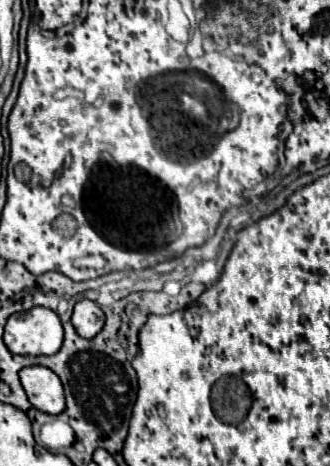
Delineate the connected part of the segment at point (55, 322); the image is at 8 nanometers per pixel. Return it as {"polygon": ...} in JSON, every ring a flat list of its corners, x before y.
{"polygon":[[35,306,7,320,3,342,13,354,51,356,63,344,63,326,53,310]]}

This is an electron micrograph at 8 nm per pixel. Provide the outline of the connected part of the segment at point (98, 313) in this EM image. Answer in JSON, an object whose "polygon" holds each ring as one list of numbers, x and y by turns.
{"polygon":[[81,300,81,302,75,304,71,324,75,326,79,336,95,338,97,332,103,328,103,322,105,322,105,314,95,302]]}

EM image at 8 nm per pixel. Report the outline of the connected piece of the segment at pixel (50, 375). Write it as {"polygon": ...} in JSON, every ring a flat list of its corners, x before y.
{"polygon":[[27,366,19,372,23,390,27,392,29,402,47,414,61,414,65,410,63,386,59,376,45,366]]}

